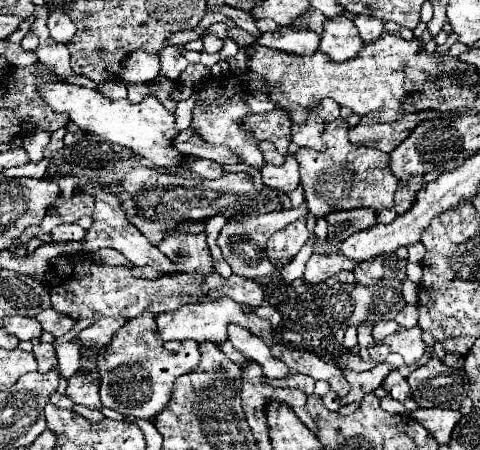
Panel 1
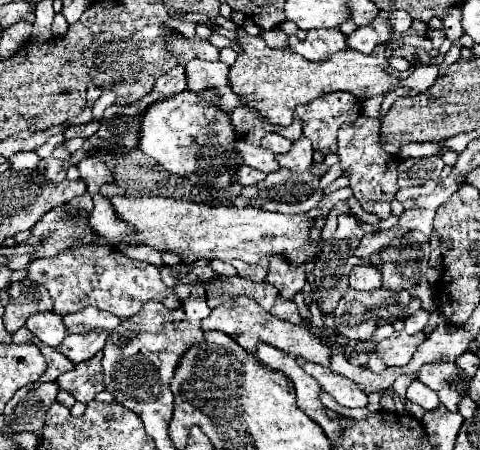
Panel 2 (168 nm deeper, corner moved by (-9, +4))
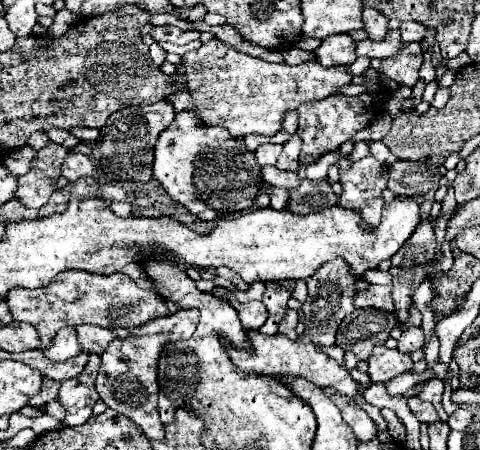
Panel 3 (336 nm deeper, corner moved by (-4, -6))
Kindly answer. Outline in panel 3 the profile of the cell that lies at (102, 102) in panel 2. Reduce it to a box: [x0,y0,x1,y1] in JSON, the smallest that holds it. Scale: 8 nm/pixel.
[68,126,98,142]

